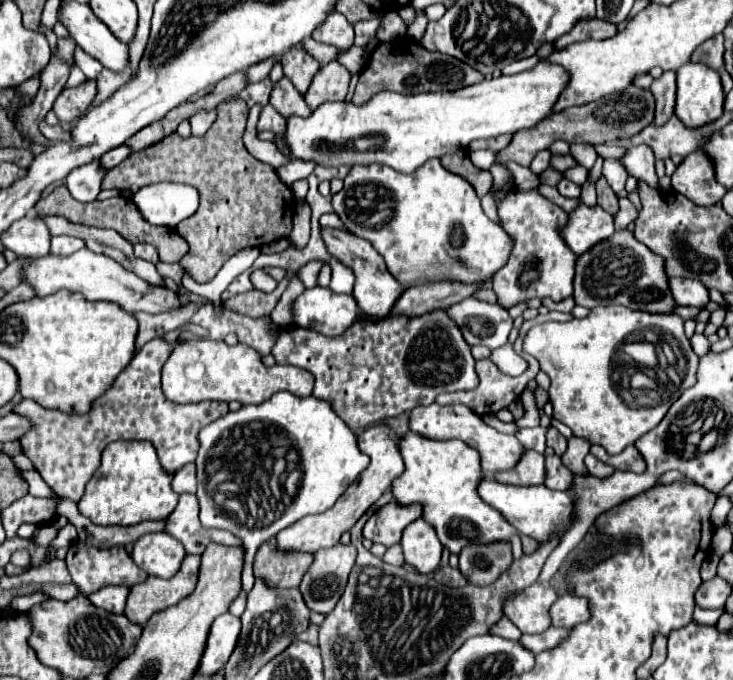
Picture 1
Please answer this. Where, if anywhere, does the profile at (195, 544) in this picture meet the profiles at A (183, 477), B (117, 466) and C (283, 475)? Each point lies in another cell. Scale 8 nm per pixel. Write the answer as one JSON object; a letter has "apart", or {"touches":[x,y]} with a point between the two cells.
{"A":{"touches":[187,492]},"B":{"touches":[177,503]},"C":{"touches":[214,528]}}

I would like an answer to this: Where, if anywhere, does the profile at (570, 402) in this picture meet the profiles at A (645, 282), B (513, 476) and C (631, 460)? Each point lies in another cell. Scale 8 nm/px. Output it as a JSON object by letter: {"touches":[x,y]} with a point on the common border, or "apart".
{"A":{"touches":[632,309]},"B":"apart","C":{"touches":[608,451]}}

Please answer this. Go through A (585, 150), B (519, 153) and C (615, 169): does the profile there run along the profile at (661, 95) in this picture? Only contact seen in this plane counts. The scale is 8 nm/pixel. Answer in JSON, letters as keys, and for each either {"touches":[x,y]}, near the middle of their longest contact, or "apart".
{"A":"apart","B":{"touches":[654,105]},"C":"apart"}

